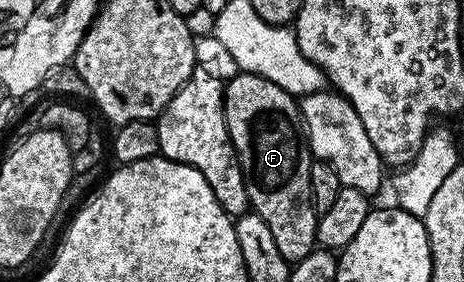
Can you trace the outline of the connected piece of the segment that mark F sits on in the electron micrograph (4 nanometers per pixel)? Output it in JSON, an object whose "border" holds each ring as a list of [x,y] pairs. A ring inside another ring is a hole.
{"border":[[[239,73],[224,84],[224,112],[230,141],[236,150],[240,168],[244,171],[248,206],[255,215],[262,217],[262,221],[266,221],[266,225],[270,225],[270,233],[278,244],[282,257],[286,257],[289,264],[295,265],[299,259],[306,257],[318,247],[316,242],[318,212],[316,206],[312,204],[310,189],[310,169],[314,156],[308,149],[308,140],[302,130],[299,102],[266,77]]]}

